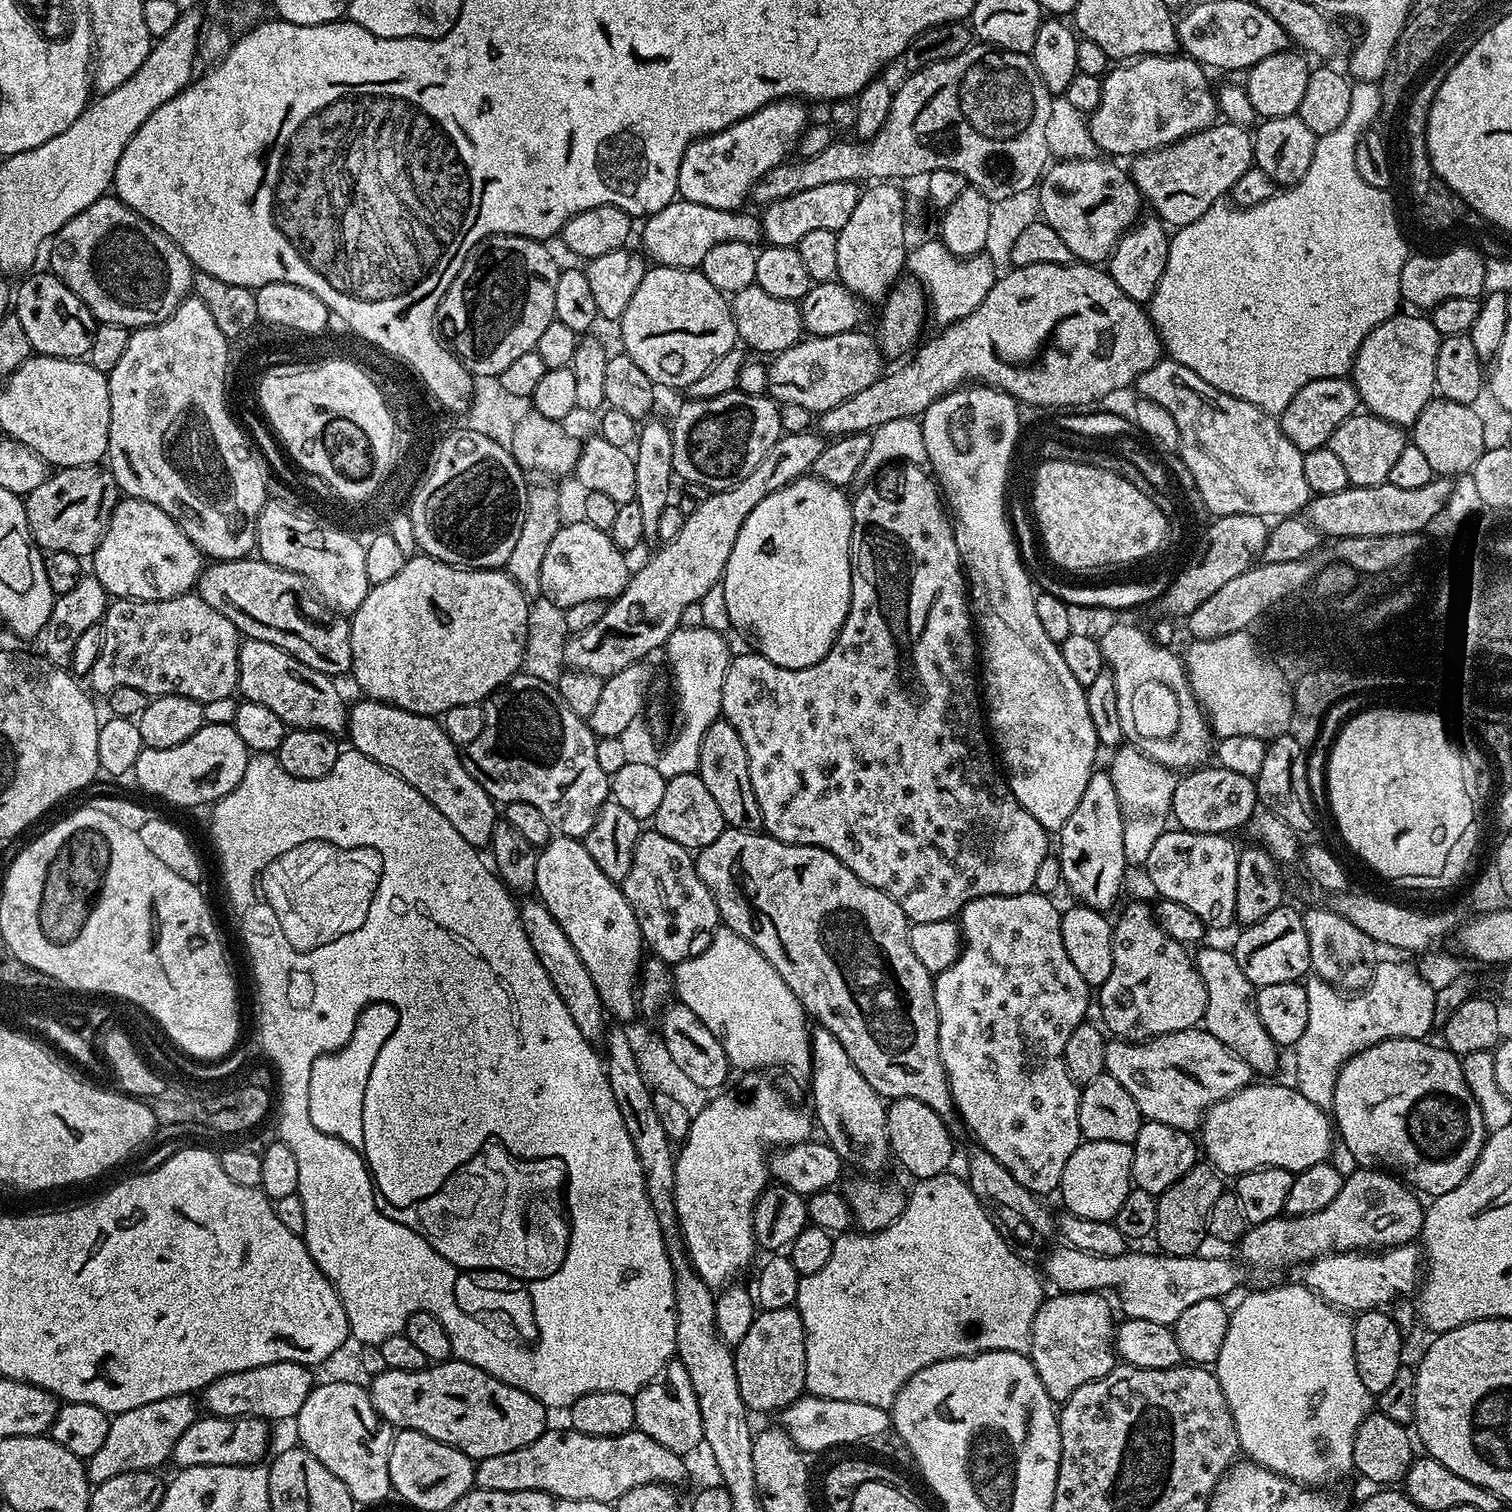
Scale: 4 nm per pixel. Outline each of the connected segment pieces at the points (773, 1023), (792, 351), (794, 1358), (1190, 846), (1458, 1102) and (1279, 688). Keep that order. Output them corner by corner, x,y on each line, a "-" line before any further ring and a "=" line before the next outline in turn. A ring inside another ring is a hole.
721,927
711,933
710,939
701,952
699,949
675,965
674,992
679,1003
690,1006
702,1018
706,1030
722,1042
733,1069
768,1070
764,1068
789,1064
800,1072
811,1073
810,1020
794,990
782,982
782,974
734,930
=
853,330
829,336
808,336
771,357
768,364
767,395
780,404
806,406
806,410
819,414
838,406
838,402
846,402
846,398
854,398
854,394
866,390
866,386
879,380
882,375
880,360
882,361
882,353
879,343
873,337
871,340
864,330
=
795,1307
757,1311
750,1331
740,1344
735,1345
738,1390
749,1413
775,1412
780,1414
806,1389
806,1338
802,1318
=
1169,830
1154,842
1150,858
1146,858
1142,868
1148,871
1148,880
1157,897
1182,902
1182,906
1194,910
1209,929
1224,928
1236,918
1239,857
1238,847
1227,835
=
1427,1039
1386,1040
1349,1057
1337,1076
1330,1116
1357,1165
1367,1165
1368,1156
1373,1156
1381,1160
1376,1162
1399,1173
1417,1193
1435,1198
1454,1190
1470,1174
1484,1148
1486,1129
1482,1110
1478,1110
1470,1086
1466,1086
1461,1057
1447,1047
1435,1048
1428,1043
=
1247,631
1226,634
1209,640
1191,641
1188,653
1183,653
1184,670
1188,673
1188,684
1196,696
1196,701
1203,708
1211,731
1217,737
1234,734
1250,734
1250,738
1258,738
1271,742
1278,736
1285,735
1294,719
1293,689
1284,681
1284,676
1269,661
1259,657
1257,641
1248,637

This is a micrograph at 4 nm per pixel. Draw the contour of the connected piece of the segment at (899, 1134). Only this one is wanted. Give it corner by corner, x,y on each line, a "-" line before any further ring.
898,1098
887,1105
888,1110
888,1146
891,1155
912,1175
916,1180
925,1180
931,1176
938,1175
939,1172
949,1171
952,1160
952,1136
949,1125
944,1123
944,1119
926,1102
918,1102
918,1098

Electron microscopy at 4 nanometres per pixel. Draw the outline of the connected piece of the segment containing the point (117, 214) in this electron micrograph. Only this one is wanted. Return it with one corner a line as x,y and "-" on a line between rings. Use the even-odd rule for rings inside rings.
106,194
98,202
86,206
86,210
82,210
82,214
70,218
70,222
66,222
66,226
62,226
62,230
58,230
56,235
52,237
50,241
51,248
52,253
48,256
49,265
47,264
47,267
50,269
52,275
58,277
66,286
70,286
70,290
74,290
74,294
78,294
78,298
82,298
82,302
86,302
86,306
94,319
102,324
117,324
129,330
149,328
152,324
160,324
164,320
168,320
170,314
174,314
174,310
178,310
180,303
188,299
192,292
194,269
183,250
170,237
162,234
162,230
158,230
150,222
146,222
146,218
142,218
134,210
130,210
126,205
121,204
119,199
112,194

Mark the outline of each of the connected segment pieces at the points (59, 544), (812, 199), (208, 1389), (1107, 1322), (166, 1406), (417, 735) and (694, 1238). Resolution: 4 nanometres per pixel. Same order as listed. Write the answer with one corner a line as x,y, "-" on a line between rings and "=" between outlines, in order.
100,464
53,471
38,490
23,497
32,541
45,553
65,552
81,558
91,557
121,496
111,471
=
847,180
826,182
826,186
813,186
810,190
790,194
790,198
782,198
763,209
760,216
763,239
774,246
795,248
796,243
810,230
830,230
837,233
842,226
846,226
854,206
858,206
860,193
861,189
853,181
=
270,1362
266,1366
258,1366
250,1370
238,1370
234,1374
226,1374
202,1389
204,1404
209,1413
222,1418
236,1420
240,1416
258,1416
261,1420
295,1421
298,1410
302,1410
302,1402
312,1393
314,1372
309,1365
298,1362
=
1060,1292
1052,1295
1043,1300
1038,1314
1034,1314
1030,1359
1034,1370
1038,1370
1038,1378
1042,1378
1042,1386
1046,1386
1048,1397
1054,1402
1063,1402
1074,1394
1074,1390
1078,1390
1078,1386
1106,1378
1106,1374
1116,1368
1118,1357
1114,1341
1118,1324
1115,1319
1112,1321
1112,1308
1104,1297
1107,1295
1100,1292
=
191,1395
158,1398
158,1402
146,1402
135,1410
117,1412
109,1419
106,1430
106,1442
102,1447
87,1457
88,1478
93,1485
114,1478
114,1474
127,1472
147,1472
159,1469
159,1464
168,1464
172,1458
174,1442
186,1434
186,1430
198,1419
196,1404
=
360,698
356,705
353,703
349,707
346,736
352,739
351,747
355,751
366,754
366,758
386,766
394,774
410,782
410,786
414,786
414,790
418,790
418,794
422,794
422,798
426,798
426,802
430,802
430,806
434,806
434,810
438,810
438,814
442,814
442,818
446,818
446,822
450,822
450,826
454,826
454,830
458,830
458,834
462,834
466,842
473,844
477,850
487,849
491,845
498,819
497,801
492,800
490,794
486,794
486,790
482,790
482,786
474,782
474,778
470,778
470,770
466,770
461,749
450,742
443,723
437,717
393,708
391,704
381,700
=
748,1074
744,1080
744,1088
748,1091
748,1100
743,1100
740,1096
720,1096
724,1094
716,1094
712,1101
705,1106
699,1113
698,1111
692,1117
692,1125
686,1134
686,1138
679,1145
676,1157
676,1173
674,1174
674,1206
676,1207
676,1217
680,1223
680,1237
684,1240
684,1249
688,1251
688,1257
692,1263
692,1268
702,1278
702,1282
706,1282
714,1290
723,1290
739,1281
740,1275
744,1272
744,1267
755,1258
758,1253
758,1245
756,1235
754,1234
754,1226
752,1225
752,1215
756,1209
757,1202
760,1201
760,1195
764,1193
764,1189
770,1184
770,1150
779,1150
789,1144
803,1144
809,1139
814,1132
814,1120
807,1111
803,1112
800,1108
795,1108
764,1074

